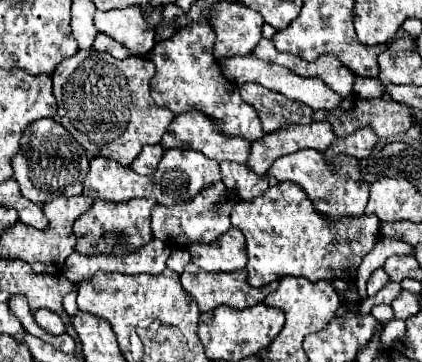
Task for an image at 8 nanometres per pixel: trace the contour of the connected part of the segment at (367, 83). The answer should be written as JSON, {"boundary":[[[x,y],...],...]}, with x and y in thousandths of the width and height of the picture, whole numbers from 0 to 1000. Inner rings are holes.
{"boundary":[[[841,210],[841,249],[851,271],[908,271],[908,227],[898,215],[846,215]]]}

